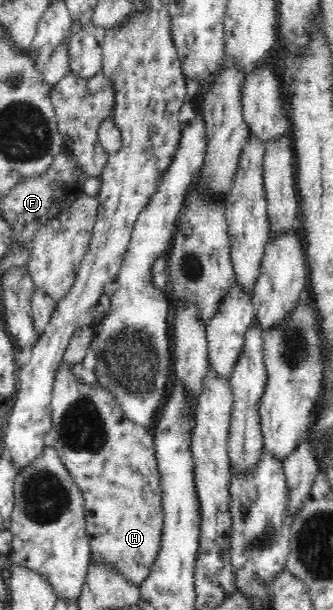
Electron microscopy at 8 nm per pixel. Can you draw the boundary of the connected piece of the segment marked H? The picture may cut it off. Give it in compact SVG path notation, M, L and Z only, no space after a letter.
M64 360L59 363L55 373L53 388L51 397L53 426L48 434L53 437L53 447L57 450L63 465L83 493L86 531L92 558L113 565L119 573L123 573L127 581L141 586L149 576L150 568L161 550L164 525L161 476L154 437L145 426L129 421L111 392L103 389L97 382L89 384L81 380L74 368L67 367Z

